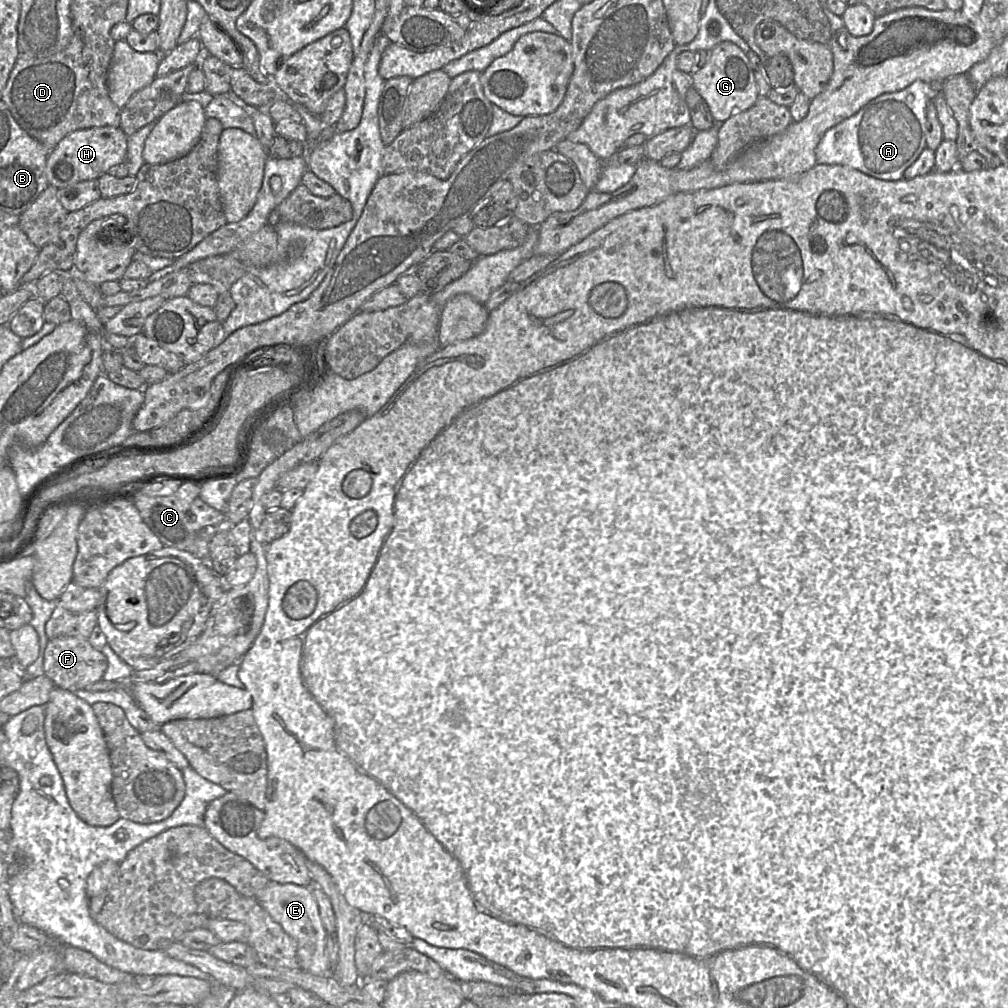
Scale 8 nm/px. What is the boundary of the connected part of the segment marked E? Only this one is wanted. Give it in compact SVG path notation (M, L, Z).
M269 880L268 884L256 894L255 899L271 918L296 941L299 969L313 975L332 974L326 950L328 934L322 924L311 887L302 887L292 883L279 884Z

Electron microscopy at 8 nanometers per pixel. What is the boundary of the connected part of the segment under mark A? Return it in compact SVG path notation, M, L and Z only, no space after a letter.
M917 80L900 91L885 93L874 98L856 114L824 133L815 148L816 163L847 166L881 180L898 181L903 179L905 170L916 161L926 148L927 105L941 93L942 85L941 88L937 88Z

